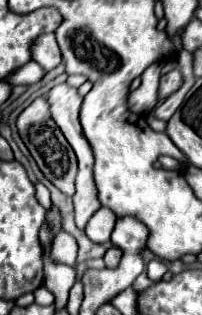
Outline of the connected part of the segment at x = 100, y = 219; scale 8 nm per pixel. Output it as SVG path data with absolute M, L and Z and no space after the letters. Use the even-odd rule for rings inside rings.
M100 208L86 226L86 236L92 242L108 242L112 228L116 226L116 214L110 208Z

